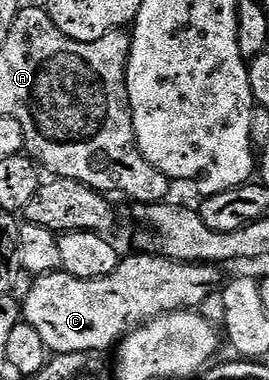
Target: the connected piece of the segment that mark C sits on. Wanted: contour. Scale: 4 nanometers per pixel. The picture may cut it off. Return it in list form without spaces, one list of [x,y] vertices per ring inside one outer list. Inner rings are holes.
[[[134,252],[120,257],[117,268],[109,272],[109,276],[97,280],[81,280],[72,274],[56,272],[40,274],[21,298],[21,318],[28,326],[32,326],[41,336],[52,355],[86,354],[94,355],[94,350],[107,350],[118,347],[119,343],[131,333],[138,330],[145,322],[160,318],[163,314],[172,314],[174,310],[195,310],[211,293],[218,291],[220,267],[202,262],[174,262],[172,258],[162,258],[159,254]]]

